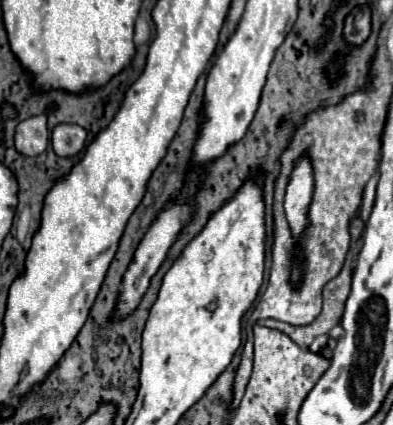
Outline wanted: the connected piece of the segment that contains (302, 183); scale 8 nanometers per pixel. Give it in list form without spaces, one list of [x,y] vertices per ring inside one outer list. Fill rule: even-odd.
[[[299,160],[291,174],[285,194],[285,212],[293,236],[301,236],[307,228],[307,208],[313,196],[313,172],[309,160]]]

